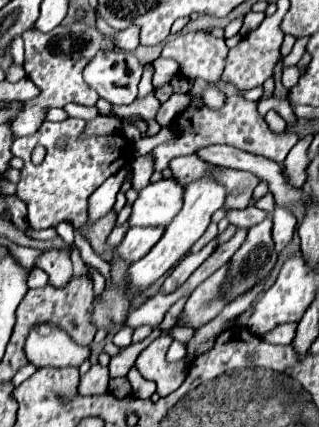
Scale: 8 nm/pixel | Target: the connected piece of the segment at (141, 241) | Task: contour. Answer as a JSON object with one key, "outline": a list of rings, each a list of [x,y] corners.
{"outline":[[[128,228],[126,236],[116,248],[116,254],[122,260],[136,262],[150,252],[150,248],[160,240],[162,232],[162,228]]]}

